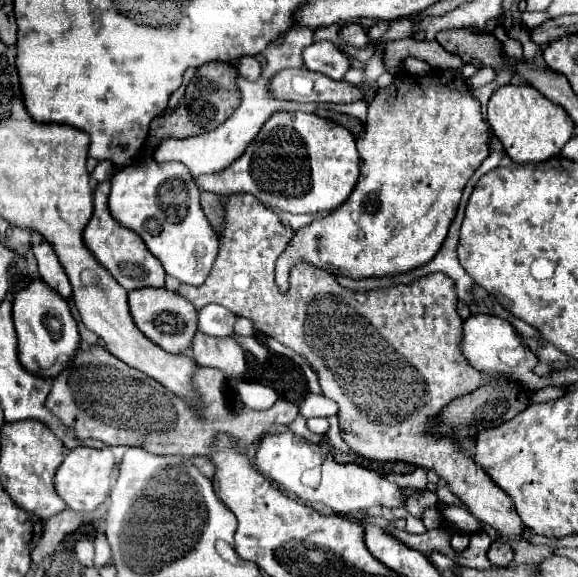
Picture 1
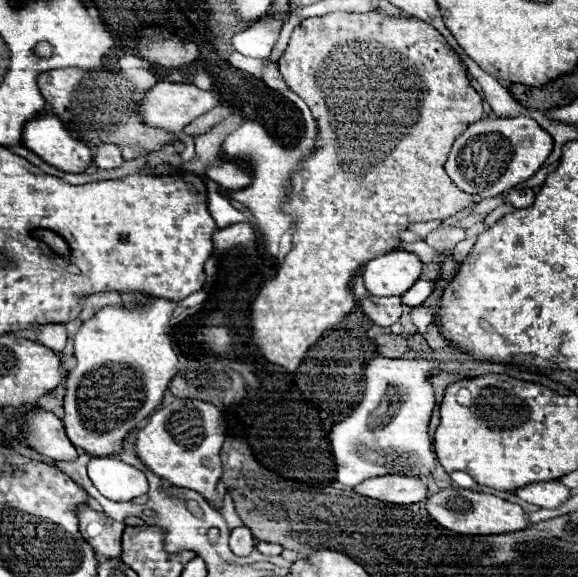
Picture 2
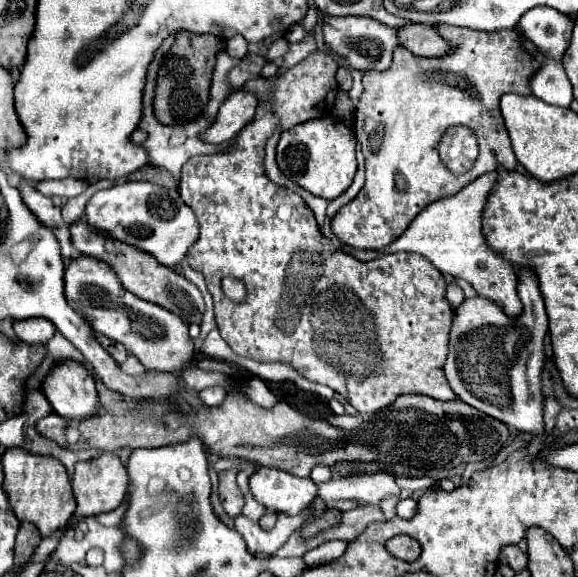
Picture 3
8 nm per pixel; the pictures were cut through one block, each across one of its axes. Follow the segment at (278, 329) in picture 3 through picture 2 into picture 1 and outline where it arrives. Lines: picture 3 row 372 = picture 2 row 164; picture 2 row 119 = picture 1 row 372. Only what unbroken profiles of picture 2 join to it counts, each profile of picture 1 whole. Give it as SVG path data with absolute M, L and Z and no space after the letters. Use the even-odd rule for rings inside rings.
M236 194L224 198L226 208L226 232L220 238L220 252L210 272L210 278L202 286L180 286L180 294L188 298L198 310L210 302L224 304L236 316L254 320L254 326L276 338L280 344L300 354L308 366L316 372L322 396L338 404L338 420L342 440L350 450L358 452L368 460L378 462L408 462L424 470L434 470L460 498L460 502L484 524L492 526L498 534L520 540L524 524L514 510L512 498L496 486L488 474L474 462L472 454L460 450L454 438L442 438L432 434L438 414L458 396L476 390L484 378L482 372L474 370L462 358L462 320L456 312L456 288L454 280L446 274L430 274L408 286L392 286L388 290L372 292L350 292L342 288L336 278L308 264L298 264L290 276L290 290L282 294L274 282L276 258L284 252L292 230L286 228L274 210L260 204L250 194Z

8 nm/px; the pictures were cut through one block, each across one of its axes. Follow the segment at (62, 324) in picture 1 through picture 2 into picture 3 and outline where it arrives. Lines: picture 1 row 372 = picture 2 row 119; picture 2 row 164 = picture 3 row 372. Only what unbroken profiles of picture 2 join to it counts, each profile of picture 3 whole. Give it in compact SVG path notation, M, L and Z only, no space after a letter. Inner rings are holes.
M72 360L62 362L48 374L44 394L54 412L68 420L86 420L100 408L92 374Z

